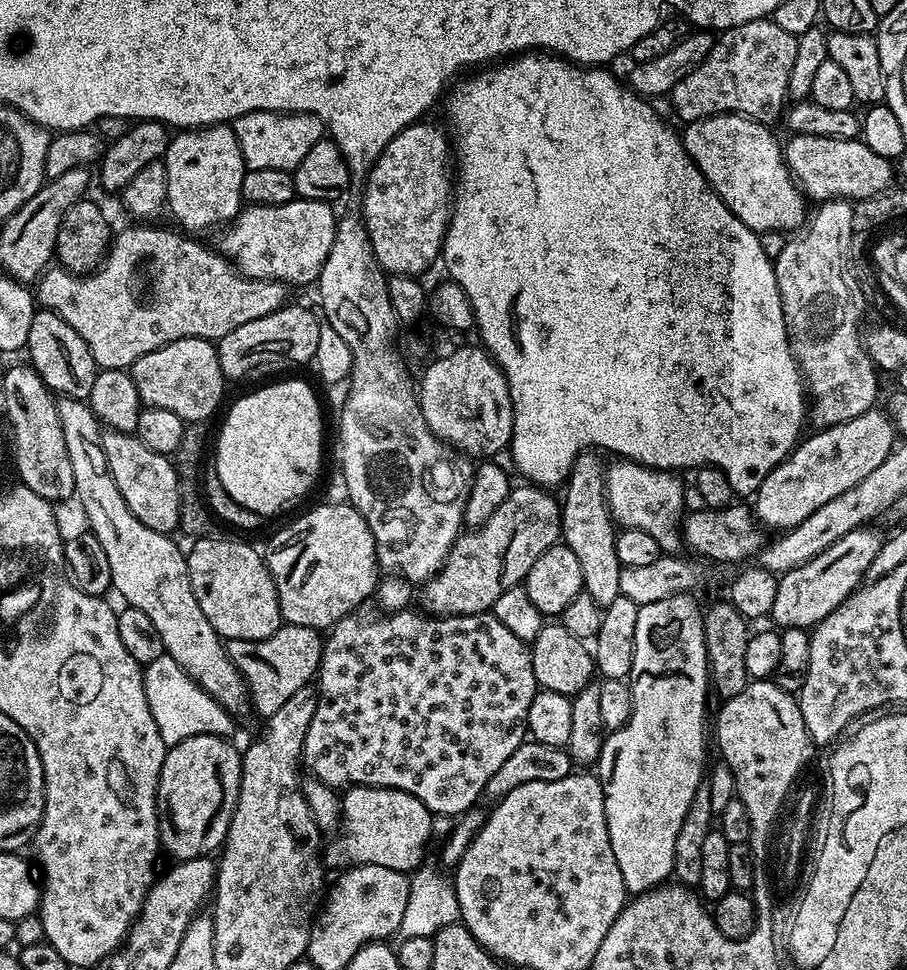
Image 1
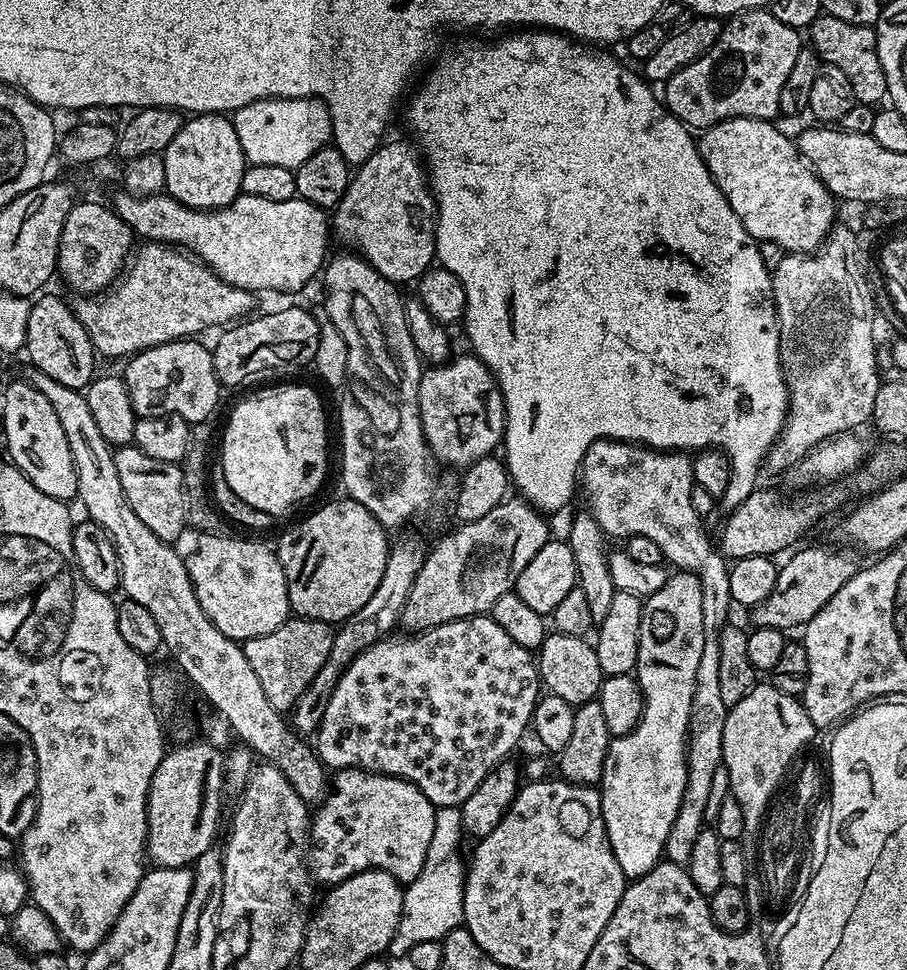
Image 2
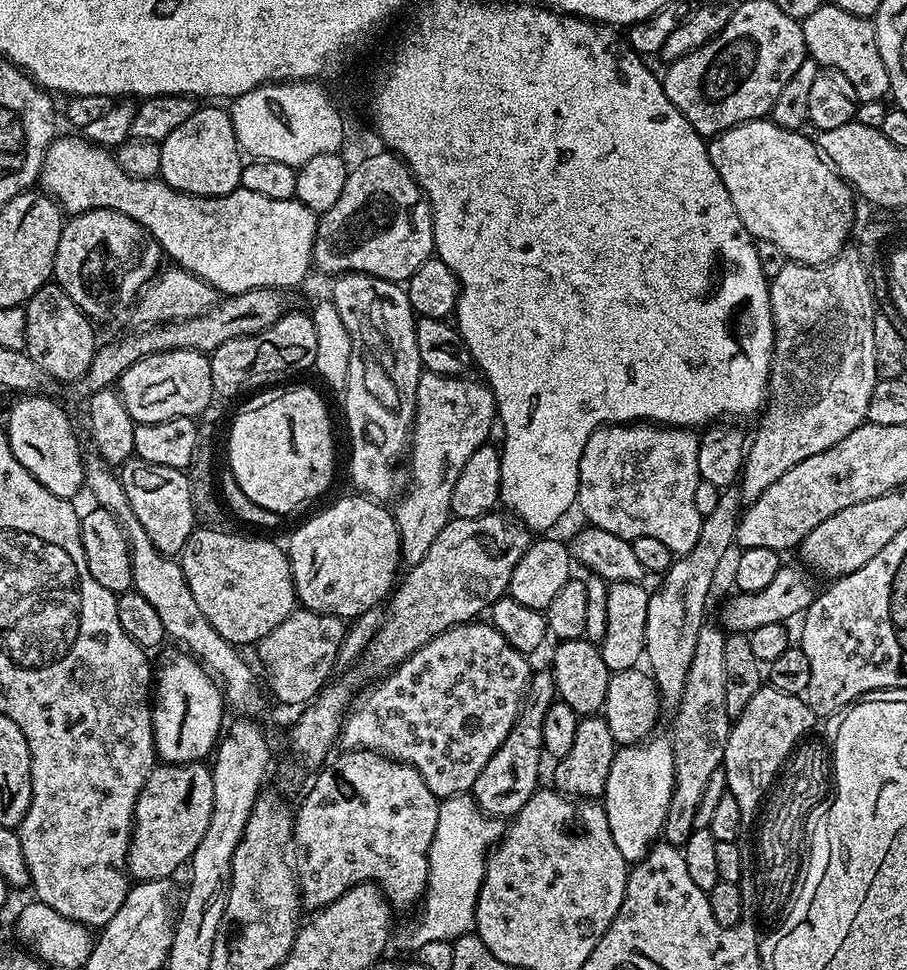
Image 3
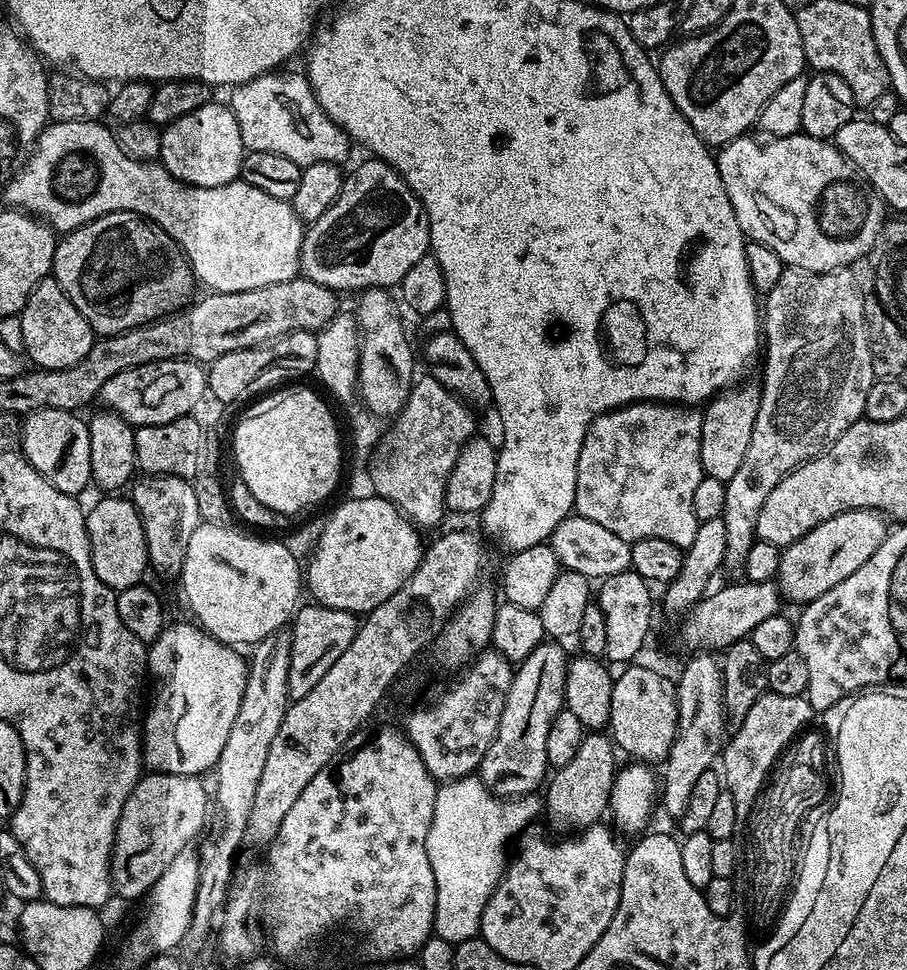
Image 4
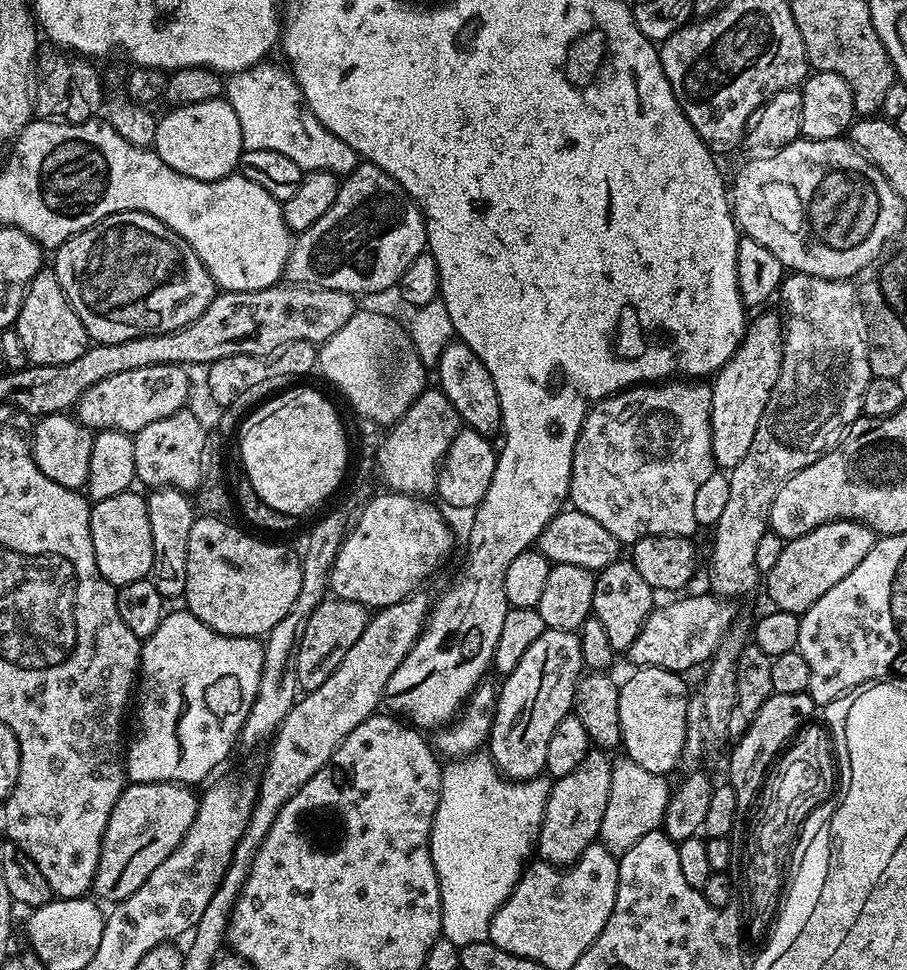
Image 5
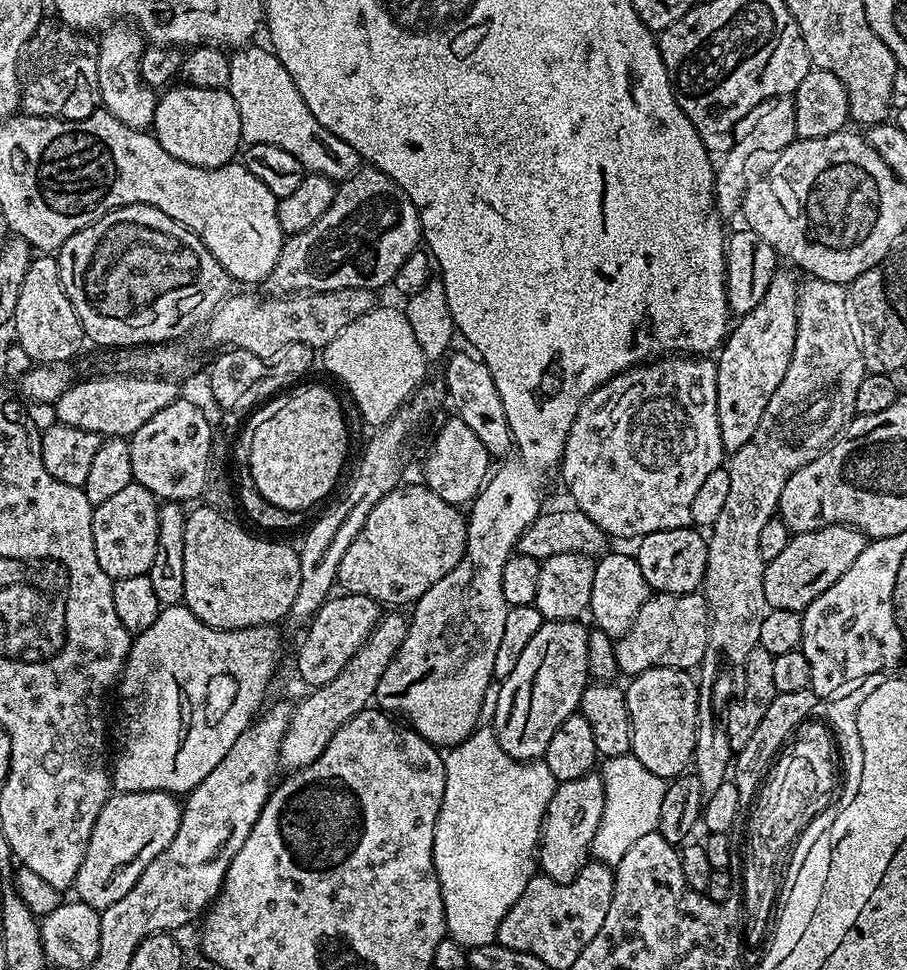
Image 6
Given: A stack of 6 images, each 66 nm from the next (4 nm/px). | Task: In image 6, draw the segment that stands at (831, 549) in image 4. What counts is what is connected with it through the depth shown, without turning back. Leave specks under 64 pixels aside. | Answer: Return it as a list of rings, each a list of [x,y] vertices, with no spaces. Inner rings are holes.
[[[831,524],[825,528],[795,533],[789,539],[786,550],[764,565],[764,589],[769,609],[803,613],[810,602],[814,602],[814,598],[830,590],[830,586],[834,586],[834,582],[838,582],[838,578],[842,578],[842,574],[854,566],[865,543],[864,533],[848,524]]]

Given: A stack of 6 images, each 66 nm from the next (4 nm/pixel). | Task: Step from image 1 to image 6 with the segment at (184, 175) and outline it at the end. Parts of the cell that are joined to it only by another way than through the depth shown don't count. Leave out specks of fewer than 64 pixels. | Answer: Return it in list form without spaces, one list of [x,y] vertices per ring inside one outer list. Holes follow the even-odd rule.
[[[183,82],[169,87],[157,99],[151,126],[166,154],[174,154],[174,158],[182,162],[203,168],[233,163],[242,148],[241,130],[238,106],[227,88],[203,88]]]

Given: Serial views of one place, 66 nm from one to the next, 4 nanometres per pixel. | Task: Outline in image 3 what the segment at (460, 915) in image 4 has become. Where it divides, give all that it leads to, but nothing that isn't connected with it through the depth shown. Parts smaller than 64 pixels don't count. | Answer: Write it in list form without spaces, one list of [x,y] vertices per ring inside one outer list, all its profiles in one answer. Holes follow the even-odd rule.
[[[471,795],[449,796],[439,801],[438,826],[428,851],[428,885],[419,905],[420,917],[409,932],[397,931],[394,948],[415,953],[426,942],[453,941],[476,927],[476,903],[484,881],[490,849],[502,835],[502,824],[483,812]]]

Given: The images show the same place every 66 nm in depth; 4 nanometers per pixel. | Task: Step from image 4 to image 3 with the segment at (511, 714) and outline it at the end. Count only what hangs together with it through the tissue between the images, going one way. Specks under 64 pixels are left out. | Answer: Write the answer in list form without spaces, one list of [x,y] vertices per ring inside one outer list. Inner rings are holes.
[[[537,671],[521,705],[520,718],[516,720],[506,741],[502,742],[494,757],[486,762],[485,769],[475,779],[470,794],[479,808],[493,819],[506,820],[515,816],[538,790],[540,760],[544,758],[542,722],[545,720],[546,710],[554,703],[555,698],[555,684],[551,671]]]

